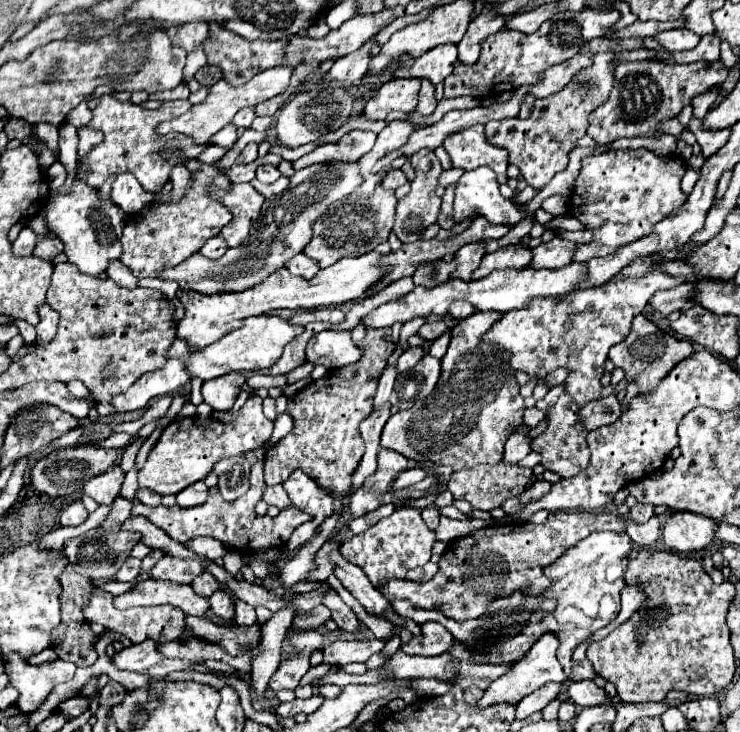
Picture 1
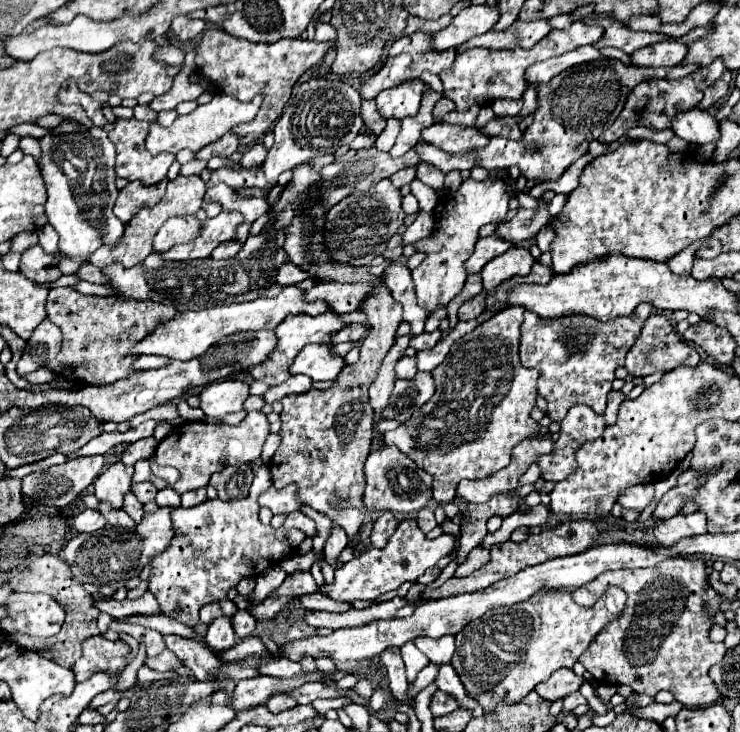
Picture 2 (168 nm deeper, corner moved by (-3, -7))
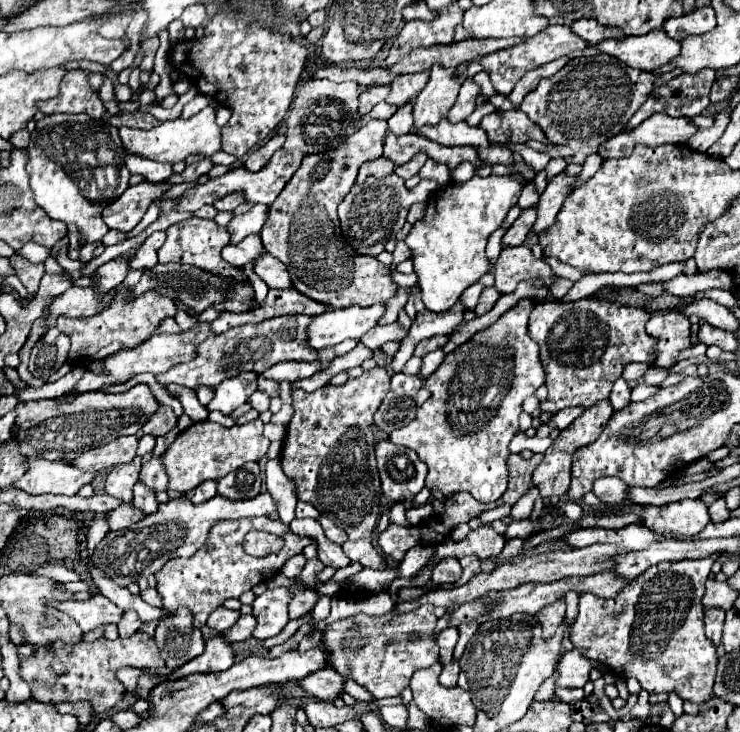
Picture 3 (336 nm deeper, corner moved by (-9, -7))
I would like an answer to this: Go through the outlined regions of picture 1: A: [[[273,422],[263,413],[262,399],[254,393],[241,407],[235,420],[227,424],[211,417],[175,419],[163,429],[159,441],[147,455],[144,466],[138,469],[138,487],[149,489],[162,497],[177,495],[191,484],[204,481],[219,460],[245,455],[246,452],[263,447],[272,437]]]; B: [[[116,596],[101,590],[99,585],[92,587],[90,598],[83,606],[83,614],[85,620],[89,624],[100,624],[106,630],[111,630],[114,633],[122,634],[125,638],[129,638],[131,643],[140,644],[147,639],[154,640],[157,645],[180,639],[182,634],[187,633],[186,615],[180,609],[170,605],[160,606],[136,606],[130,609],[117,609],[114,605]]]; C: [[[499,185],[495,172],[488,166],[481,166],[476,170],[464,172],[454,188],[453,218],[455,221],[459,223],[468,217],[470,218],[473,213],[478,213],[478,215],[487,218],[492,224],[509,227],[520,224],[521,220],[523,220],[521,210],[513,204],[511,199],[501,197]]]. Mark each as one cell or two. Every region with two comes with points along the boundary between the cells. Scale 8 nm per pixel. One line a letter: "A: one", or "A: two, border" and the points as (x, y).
A: one
B: one
C: one

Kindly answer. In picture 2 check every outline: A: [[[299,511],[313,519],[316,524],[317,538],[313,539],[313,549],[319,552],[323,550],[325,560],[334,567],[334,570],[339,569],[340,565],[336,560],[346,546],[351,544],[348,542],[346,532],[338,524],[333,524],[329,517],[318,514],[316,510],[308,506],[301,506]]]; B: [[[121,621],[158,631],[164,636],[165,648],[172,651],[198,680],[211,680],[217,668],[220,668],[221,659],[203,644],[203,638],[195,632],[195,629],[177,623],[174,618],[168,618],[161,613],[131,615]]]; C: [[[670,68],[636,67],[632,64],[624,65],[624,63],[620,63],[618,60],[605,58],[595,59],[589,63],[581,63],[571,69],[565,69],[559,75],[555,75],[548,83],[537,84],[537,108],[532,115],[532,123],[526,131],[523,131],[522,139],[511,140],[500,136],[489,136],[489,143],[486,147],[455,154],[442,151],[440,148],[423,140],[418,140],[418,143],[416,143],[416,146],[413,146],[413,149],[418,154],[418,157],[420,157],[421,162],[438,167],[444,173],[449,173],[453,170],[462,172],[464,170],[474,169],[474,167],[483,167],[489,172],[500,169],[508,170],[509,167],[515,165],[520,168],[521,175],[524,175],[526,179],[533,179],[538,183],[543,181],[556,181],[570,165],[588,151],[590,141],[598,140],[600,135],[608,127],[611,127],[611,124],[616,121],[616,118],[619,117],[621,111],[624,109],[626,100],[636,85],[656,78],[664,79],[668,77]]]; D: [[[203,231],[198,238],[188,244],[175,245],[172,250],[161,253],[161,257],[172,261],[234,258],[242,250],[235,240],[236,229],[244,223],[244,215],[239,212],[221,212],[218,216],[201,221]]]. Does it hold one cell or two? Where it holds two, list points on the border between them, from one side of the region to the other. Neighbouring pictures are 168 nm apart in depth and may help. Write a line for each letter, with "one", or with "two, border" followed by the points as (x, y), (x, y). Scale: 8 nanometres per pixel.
A: two, border (333, 524), (322, 543), (323, 549)
B: two, border (164, 636), (166, 634), (178, 634), (202, 642)
C: one
D: two, border (234, 240), (225, 240), (220, 243), (210, 253), (211, 256)

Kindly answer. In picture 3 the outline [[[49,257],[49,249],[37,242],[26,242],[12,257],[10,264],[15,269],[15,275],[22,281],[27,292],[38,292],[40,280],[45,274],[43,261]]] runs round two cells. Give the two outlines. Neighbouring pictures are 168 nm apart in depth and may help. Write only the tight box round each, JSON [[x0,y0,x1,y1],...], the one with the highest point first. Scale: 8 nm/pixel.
[[17,242,49,263],[10,252,45,294]]

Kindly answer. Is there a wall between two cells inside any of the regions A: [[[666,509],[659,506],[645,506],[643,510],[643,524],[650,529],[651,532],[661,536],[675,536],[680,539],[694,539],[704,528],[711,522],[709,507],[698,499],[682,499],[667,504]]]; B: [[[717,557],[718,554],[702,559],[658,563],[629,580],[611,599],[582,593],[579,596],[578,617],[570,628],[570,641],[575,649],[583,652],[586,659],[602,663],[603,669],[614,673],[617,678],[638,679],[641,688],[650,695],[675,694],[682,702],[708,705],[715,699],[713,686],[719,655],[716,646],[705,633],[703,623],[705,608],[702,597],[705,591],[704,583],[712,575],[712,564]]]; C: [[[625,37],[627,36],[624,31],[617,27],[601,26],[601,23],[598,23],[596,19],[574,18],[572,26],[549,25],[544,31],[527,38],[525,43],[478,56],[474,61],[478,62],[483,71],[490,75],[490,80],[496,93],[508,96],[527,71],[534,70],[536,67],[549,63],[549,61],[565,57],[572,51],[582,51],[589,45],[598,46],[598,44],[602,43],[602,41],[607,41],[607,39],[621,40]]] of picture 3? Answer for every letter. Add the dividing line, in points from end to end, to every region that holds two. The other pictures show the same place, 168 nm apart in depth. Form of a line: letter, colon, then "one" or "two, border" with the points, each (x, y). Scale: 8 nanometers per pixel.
A: one
B: one
C: two, border (571, 26), (570, 28), (589, 44)

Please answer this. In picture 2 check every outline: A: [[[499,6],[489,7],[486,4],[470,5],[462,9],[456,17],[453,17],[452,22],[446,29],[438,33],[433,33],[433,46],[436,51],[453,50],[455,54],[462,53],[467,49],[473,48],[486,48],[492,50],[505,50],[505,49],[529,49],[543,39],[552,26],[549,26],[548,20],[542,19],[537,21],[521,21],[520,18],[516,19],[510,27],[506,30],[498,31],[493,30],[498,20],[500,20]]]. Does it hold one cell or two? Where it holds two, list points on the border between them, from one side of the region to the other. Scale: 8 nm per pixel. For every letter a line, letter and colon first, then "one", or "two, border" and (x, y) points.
A: two, border (492, 30), (462, 42), (453, 50)

